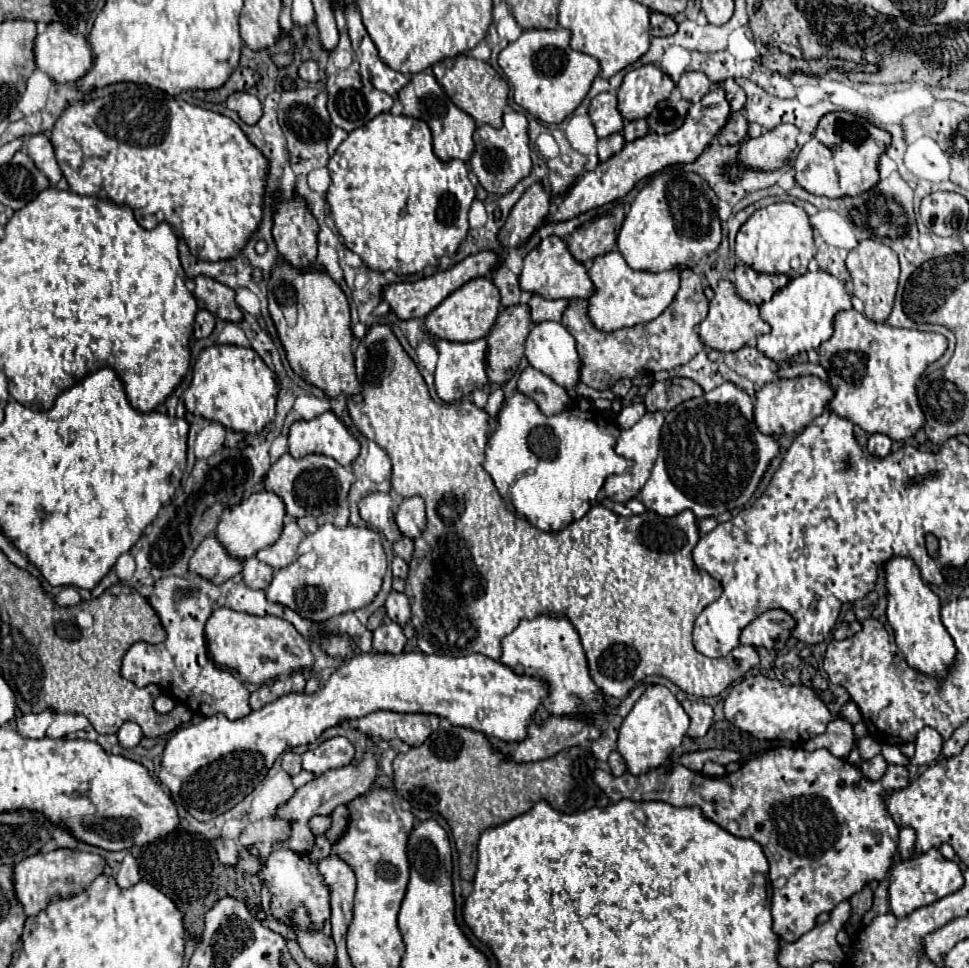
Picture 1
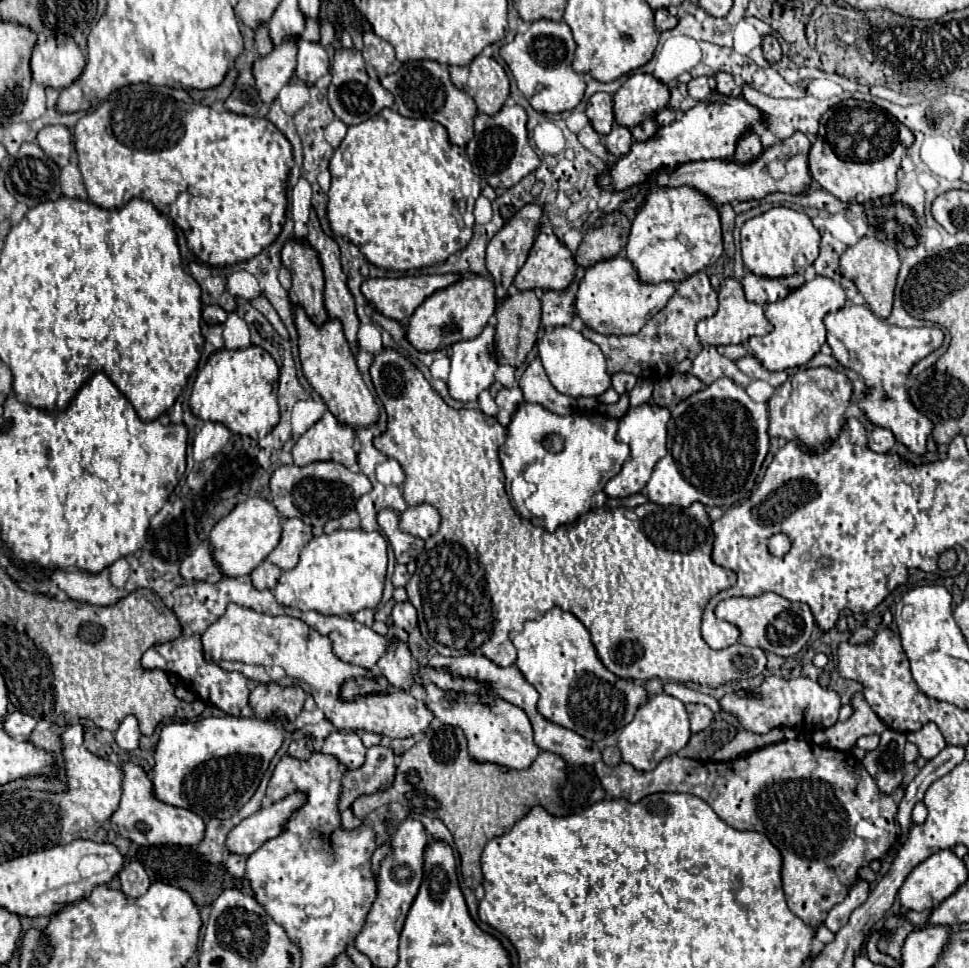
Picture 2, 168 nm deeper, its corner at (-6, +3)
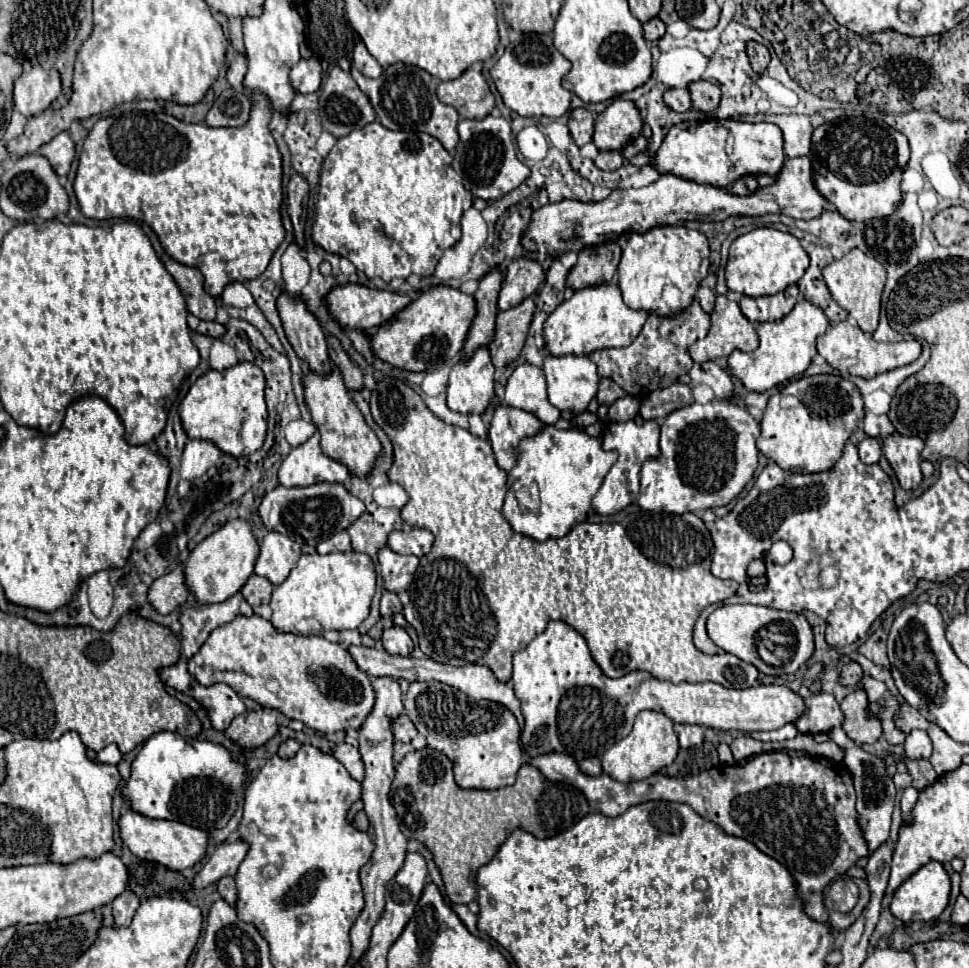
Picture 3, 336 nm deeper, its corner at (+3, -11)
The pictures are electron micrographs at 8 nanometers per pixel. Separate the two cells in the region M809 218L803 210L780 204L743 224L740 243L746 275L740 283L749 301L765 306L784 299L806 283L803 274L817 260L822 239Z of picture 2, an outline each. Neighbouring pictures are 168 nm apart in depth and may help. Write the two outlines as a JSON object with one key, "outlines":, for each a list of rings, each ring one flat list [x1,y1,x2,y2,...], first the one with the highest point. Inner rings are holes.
{"outlines":[[[780,204,761,213,757,217,749,219,740,229,741,252,743,264,746,270,763,277,789,277,795,274,804,274,813,266,814,261,820,253,820,231,815,229,809,215,805,211,791,205]],[[746,270,746,275,741,278,740,283,749,301,765,306,767,303,784,299,794,289,801,287,806,283,803,276,803,274,795,274,789,277,772,278,755,275]]]}

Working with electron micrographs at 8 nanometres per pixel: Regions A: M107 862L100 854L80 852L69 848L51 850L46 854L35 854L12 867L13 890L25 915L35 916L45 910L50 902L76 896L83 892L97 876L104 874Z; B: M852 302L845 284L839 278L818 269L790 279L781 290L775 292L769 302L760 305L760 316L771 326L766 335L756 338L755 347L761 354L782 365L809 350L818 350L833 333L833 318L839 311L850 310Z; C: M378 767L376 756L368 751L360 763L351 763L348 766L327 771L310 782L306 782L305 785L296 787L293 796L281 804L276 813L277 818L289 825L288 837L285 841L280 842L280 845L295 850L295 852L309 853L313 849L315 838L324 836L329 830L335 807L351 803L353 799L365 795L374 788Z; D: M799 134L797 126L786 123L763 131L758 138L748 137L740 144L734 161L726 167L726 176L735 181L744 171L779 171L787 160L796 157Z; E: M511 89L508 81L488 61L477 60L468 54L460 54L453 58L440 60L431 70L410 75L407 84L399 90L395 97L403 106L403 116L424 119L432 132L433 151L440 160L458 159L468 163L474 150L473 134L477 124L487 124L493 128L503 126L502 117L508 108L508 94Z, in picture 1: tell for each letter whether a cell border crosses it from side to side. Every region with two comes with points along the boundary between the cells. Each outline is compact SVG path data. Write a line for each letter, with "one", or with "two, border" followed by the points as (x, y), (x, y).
A: one
B: one
C: two, border (331, 814), (317, 814), (309, 821), (310, 830), (315, 837)
D: one
E: two, border (431, 70), (434, 78), (446, 95), (477, 123)

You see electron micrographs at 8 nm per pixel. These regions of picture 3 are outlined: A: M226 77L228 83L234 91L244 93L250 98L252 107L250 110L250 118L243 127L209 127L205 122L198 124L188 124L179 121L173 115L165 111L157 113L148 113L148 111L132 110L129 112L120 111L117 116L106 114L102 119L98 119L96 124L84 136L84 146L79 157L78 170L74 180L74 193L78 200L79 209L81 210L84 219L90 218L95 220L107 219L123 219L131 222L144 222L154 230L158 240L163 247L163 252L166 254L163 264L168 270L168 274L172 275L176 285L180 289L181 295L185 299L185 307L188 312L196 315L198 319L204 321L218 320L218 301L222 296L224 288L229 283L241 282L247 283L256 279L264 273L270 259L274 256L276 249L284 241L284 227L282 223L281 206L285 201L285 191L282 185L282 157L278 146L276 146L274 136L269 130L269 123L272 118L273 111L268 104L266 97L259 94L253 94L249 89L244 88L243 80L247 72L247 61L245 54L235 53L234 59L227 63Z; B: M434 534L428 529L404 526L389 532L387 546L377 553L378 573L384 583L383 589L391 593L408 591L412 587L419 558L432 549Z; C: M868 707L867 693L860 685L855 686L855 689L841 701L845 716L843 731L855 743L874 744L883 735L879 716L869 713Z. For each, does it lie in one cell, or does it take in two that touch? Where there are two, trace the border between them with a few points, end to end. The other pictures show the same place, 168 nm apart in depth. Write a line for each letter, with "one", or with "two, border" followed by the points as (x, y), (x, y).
A: two, border (166, 257), (168, 256), (183, 264), (194, 266), (203, 277), (203, 288), (217, 301)
B: two, border (386, 546), (399, 554), (415, 554), (419, 557)
C: one

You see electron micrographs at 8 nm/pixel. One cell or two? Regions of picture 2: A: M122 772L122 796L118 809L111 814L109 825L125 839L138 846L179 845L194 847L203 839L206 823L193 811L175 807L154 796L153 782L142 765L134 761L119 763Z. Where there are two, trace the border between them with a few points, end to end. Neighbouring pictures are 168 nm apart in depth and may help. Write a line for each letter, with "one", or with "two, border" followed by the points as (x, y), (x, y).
A: one

